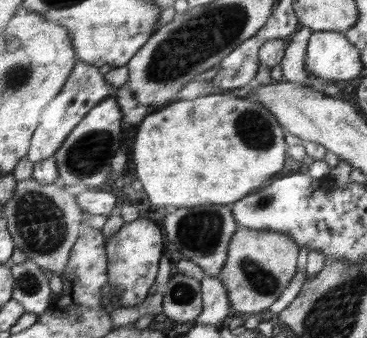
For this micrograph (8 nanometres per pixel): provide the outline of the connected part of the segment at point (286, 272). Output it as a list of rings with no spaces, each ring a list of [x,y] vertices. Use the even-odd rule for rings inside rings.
[[[238,228],[231,237],[227,260],[216,277],[226,279],[225,288],[233,312],[263,314],[277,302],[296,273],[298,244],[290,234],[274,230]]]

